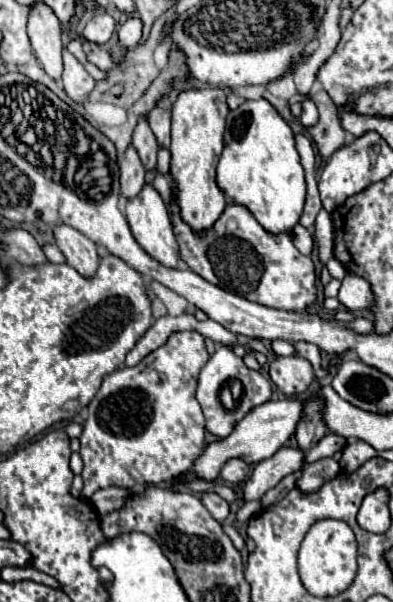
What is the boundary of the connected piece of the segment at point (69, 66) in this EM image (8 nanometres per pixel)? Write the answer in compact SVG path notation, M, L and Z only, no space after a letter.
M64 49L64 75L62 75L62 83L66 95L74 103L80 103L80 105L84 105L88 101L90 93L96 87L96 81L84 71L80 61L68 49Z

